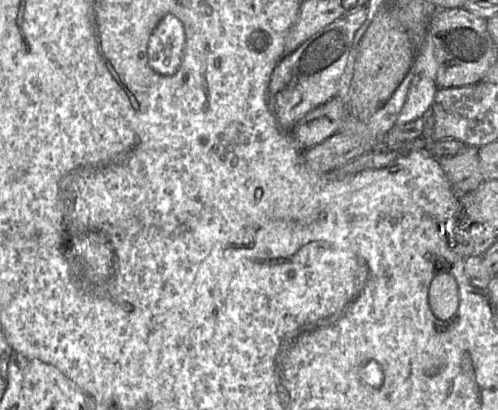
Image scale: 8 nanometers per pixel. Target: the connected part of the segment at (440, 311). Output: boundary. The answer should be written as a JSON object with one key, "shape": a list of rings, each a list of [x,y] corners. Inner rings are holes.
{"shape":[[[439,271],[432,279],[428,291],[428,303],[440,320],[450,319],[459,306],[459,290],[450,274]]]}

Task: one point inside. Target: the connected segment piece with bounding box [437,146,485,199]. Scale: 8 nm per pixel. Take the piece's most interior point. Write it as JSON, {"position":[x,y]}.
{"position":[463,171]}

